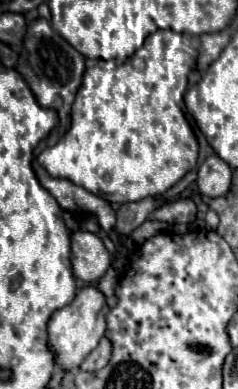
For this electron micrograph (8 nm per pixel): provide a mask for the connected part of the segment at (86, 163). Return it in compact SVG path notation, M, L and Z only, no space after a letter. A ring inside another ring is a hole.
M158 29L126 63L114 65L112 61L100 59L94 67L86 69L82 85L72 103L72 127L56 145L38 155L38 163L52 177L70 179L78 187L84 187L86 191L112 203L140 201L150 195L160 195L176 185L188 169L196 167L198 161L196 135L178 102L183 100L188 73L196 69L199 44L198 37Z

